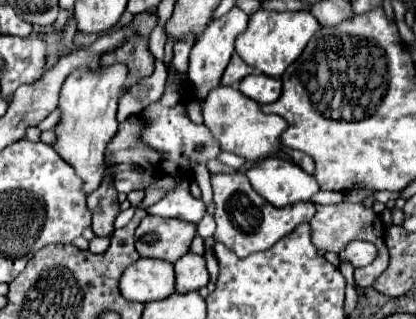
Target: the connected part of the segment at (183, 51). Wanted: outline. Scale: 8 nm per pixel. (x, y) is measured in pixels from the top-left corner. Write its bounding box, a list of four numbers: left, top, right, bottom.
[171,41,193,73]

